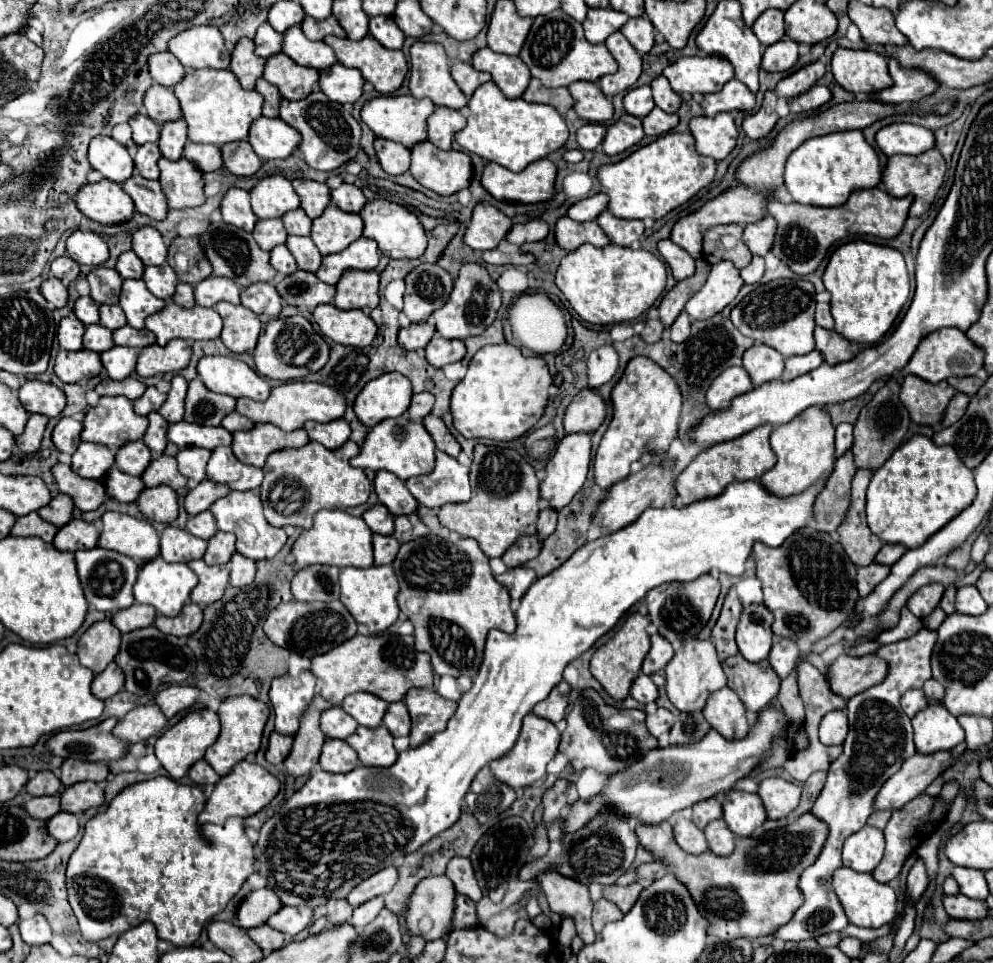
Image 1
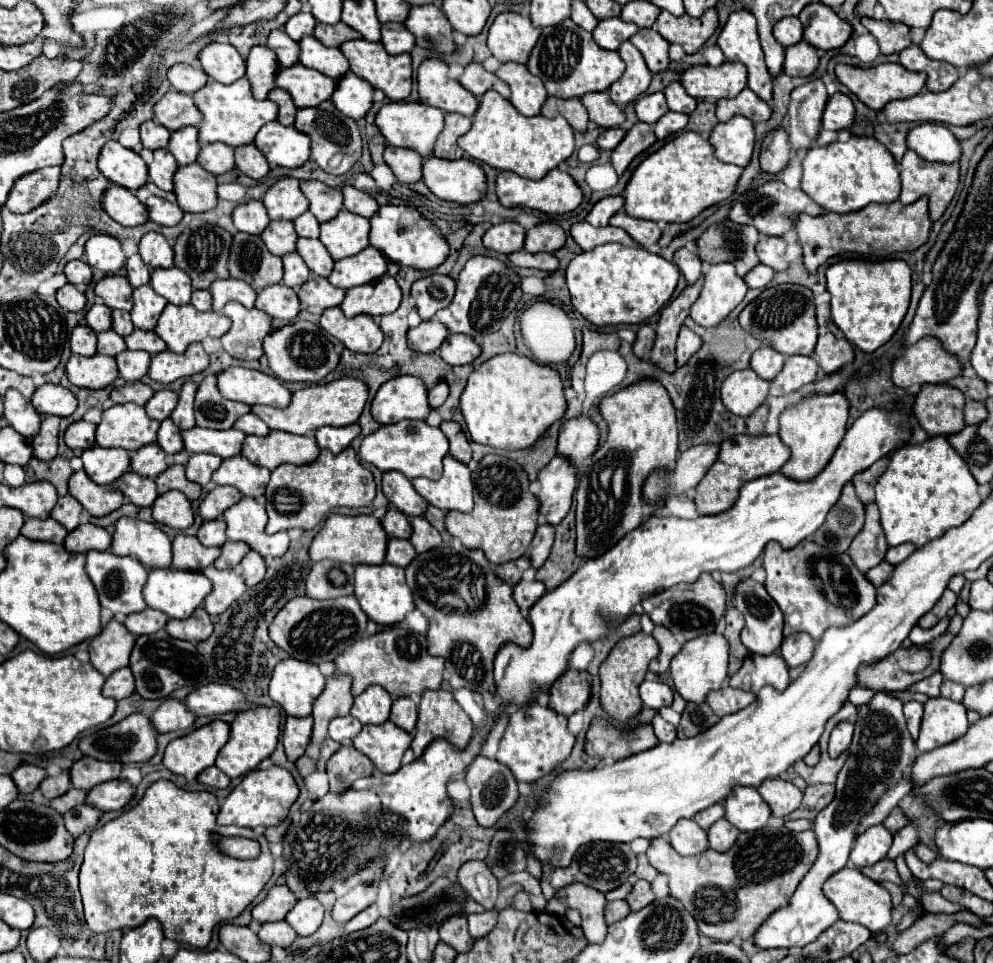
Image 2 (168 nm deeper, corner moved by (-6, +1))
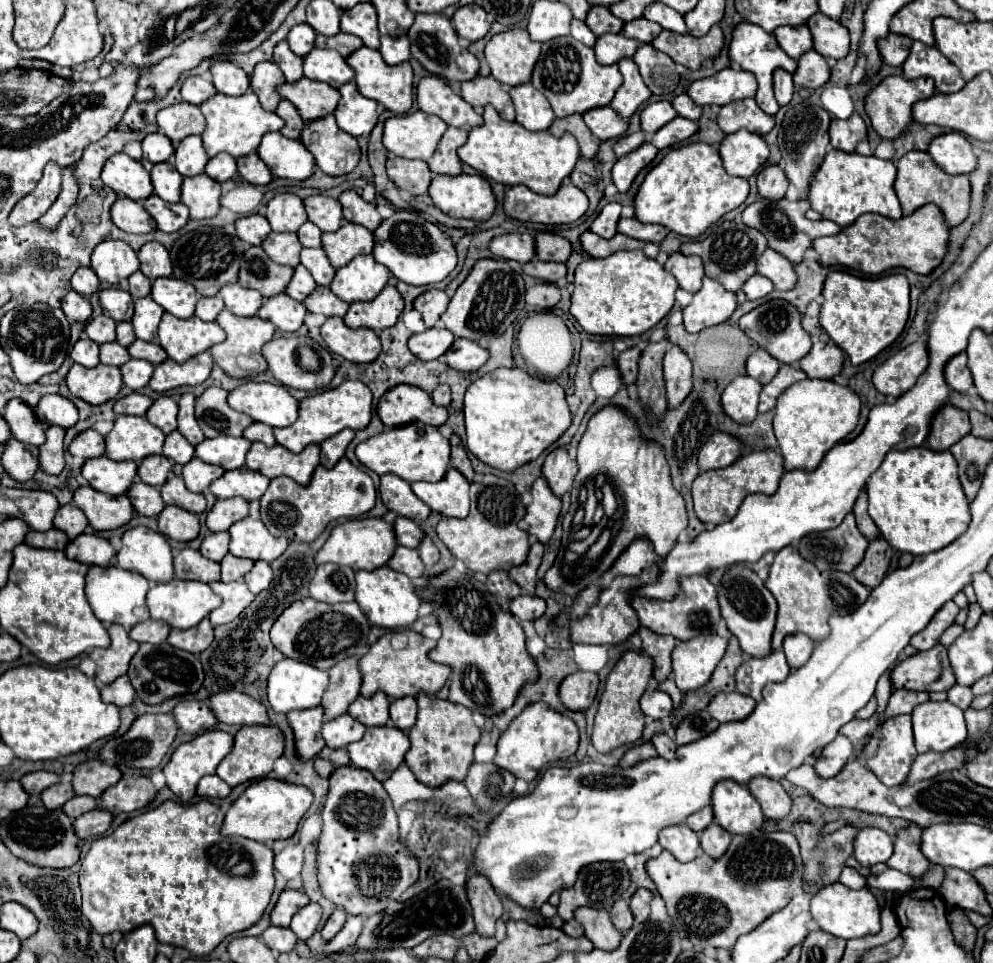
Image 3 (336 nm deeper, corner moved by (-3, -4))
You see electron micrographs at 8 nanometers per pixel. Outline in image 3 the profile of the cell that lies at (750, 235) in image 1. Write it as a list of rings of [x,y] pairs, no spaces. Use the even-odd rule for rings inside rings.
[[[766,250],[758,262],[758,274],[772,280],[776,290],[792,290],[796,286],[796,272],[794,266],[776,250]]]

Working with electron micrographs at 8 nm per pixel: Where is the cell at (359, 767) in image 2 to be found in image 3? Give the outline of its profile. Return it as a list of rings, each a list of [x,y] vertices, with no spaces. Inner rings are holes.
[[[356,766],[336,768],[322,812],[316,878],[322,896],[348,916],[370,918],[418,880],[418,860],[400,840],[398,816],[382,782]]]

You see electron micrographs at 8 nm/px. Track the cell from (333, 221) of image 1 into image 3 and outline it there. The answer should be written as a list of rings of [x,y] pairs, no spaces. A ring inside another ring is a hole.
[[[344,222],[340,230],[322,234],[322,244],[332,266],[340,268],[358,254],[370,254],[374,248],[374,234],[360,224]]]

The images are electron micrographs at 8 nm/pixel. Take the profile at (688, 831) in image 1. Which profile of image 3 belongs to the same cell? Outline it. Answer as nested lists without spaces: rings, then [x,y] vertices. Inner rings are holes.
[[[676,824],[676,826],[664,828],[658,834],[658,844],[680,862],[694,860],[700,852],[698,834],[694,830],[690,830],[686,824]]]

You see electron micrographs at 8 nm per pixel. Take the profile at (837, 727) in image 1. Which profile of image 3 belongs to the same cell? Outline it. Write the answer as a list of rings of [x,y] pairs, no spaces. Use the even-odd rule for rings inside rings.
[[[838,734],[816,758],[816,762],[814,762],[816,774],[820,778],[836,776],[842,770],[842,766],[848,762],[848,758],[852,756],[852,748],[854,748],[852,742],[846,736]]]

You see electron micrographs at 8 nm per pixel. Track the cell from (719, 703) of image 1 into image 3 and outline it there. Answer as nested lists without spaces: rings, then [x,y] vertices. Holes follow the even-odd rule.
[[[720,692],[708,704],[708,712],[718,722],[738,722],[738,720],[748,718],[752,714],[754,706],[756,706],[756,702],[748,696],[744,696],[744,694],[738,694],[738,692],[724,694],[724,692]]]

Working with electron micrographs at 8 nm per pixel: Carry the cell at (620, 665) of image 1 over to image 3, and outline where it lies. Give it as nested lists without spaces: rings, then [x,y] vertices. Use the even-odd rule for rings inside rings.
[[[626,652],[618,664],[614,666],[614,670],[610,672],[608,680],[606,680],[606,688],[604,694],[600,698],[600,708],[596,714],[596,722],[594,722],[594,732],[592,732],[592,744],[598,752],[606,754],[612,752],[618,746],[624,744],[634,744],[644,730],[644,714],[640,710],[640,696],[644,694],[648,680],[652,676],[652,660],[646,654],[638,654],[638,652]]]

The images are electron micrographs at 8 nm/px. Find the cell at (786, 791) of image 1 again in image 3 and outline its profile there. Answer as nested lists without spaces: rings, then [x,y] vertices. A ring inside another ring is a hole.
[[[756,776],[752,782],[748,782],[748,788],[752,788],[752,796],[760,802],[766,818],[782,818],[792,808],[792,798],[786,794],[778,780]]]

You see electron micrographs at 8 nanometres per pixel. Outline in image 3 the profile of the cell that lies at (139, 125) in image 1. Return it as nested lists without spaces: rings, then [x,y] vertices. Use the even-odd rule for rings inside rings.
[[[160,132],[150,134],[148,138],[144,138],[142,142],[142,150],[144,150],[144,158],[152,164],[160,164],[160,162],[168,162],[174,156],[174,144]]]

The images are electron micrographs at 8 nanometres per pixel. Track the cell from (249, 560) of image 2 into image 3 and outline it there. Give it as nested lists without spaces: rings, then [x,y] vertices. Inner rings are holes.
[[[262,560],[256,562],[252,572],[248,572],[244,576],[244,582],[248,584],[250,592],[254,592],[254,594],[260,594],[262,590],[266,590],[270,586],[270,582],[272,582],[272,568],[270,568],[270,564],[266,564]]]

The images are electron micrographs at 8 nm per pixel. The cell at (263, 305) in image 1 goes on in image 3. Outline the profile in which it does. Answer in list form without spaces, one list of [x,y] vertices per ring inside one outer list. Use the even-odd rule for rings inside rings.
[[[278,294],[262,304],[258,316],[270,320],[282,332],[296,332],[304,324],[306,312],[308,310],[302,302],[292,300],[288,294]]]

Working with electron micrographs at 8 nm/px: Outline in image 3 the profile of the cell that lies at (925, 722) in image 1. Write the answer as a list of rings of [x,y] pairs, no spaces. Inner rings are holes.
[[[924,702],[912,712],[918,754],[946,752],[966,740],[964,712],[952,702]]]

